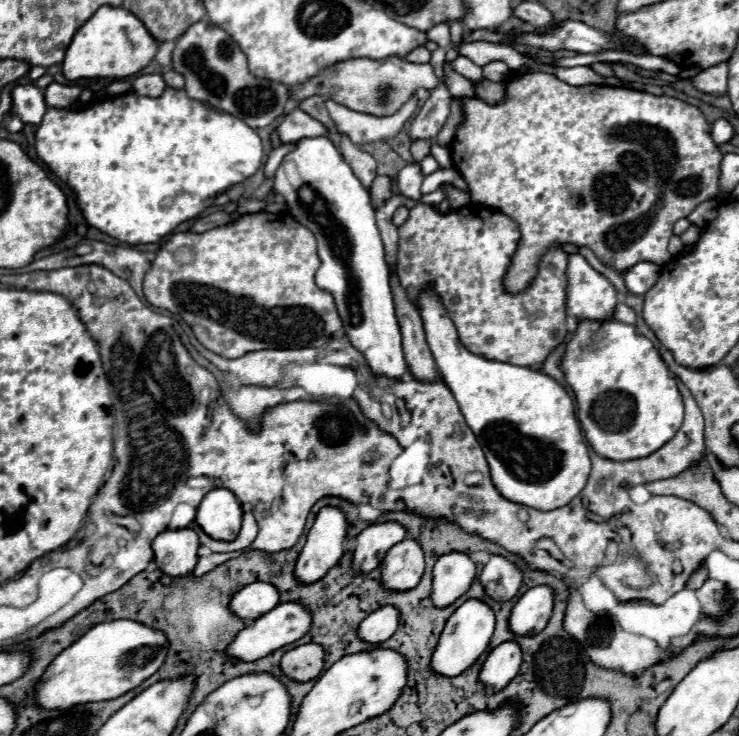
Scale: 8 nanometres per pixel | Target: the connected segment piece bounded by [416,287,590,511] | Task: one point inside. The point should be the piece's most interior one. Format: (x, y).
(525, 421)

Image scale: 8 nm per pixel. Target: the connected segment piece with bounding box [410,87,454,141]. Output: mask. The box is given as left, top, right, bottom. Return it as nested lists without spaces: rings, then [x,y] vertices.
[[[436,87],[436,91],[430,93],[430,99],[422,105],[416,119],[410,125],[412,141],[434,139],[440,133],[440,129],[444,127],[444,123],[450,115],[452,99],[454,97],[450,95],[450,91],[446,87]]]

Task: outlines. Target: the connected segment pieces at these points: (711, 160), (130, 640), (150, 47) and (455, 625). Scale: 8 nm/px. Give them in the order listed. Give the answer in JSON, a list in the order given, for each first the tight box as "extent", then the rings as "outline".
[{"extent":[452,73,722,293],"outline":[[[526,73],[526,75],[512,75],[508,79],[506,87],[506,99],[498,105],[488,105],[482,99],[462,99],[466,105],[466,119],[460,125],[456,139],[452,143],[452,163],[454,169],[464,177],[464,181],[470,187],[470,197],[474,203],[494,207],[502,211],[504,215],[512,217],[522,233],[520,245],[506,269],[504,275],[504,289],[508,293],[520,293],[530,287],[534,277],[538,275],[538,265],[542,255],[552,247],[552,245],[562,245],[562,243],[572,243],[576,247],[590,247],[596,257],[616,269],[618,273],[624,273],[626,269],[634,267],[640,261],[652,261],[656,265],[668,263],[670,253],[668,253],[668,241],[672,237],[672,227],[678,219],[688,217],[700,203],[708,199],[718,199],[720,193],[720,163],[722,163],[722,153],[718,145],[710,137],[710,123],[702,115],[700,109],[694,105],[688,105],[680,99],[674,97],[656,97],[644,91],[636,91],[630,87],[610,87],[610,85],[586,85],[586,87],[572,87],[564,81],[560,81],[554,75],[548,73]]]},{"extent":[36,619,168,709],"outline":[[[132,619],[98,623],[50,663],[44,679],[38,683],[36,699],[40,707],[56,709],[74,707],[76,703],[116,699],[138,687],[162,667],[168,645],[168,637],[162,631]]]},{"extent":[62,5,158,81],"outline":[[[104,5],[76,35],[72,37],[72,43],[66,49],[66,57],[62,61],[62,75],[68,81],[76,79],[124,79],[130,75],[136,75],[142,71],[156,55],[158,43],[148,35],[144,23],[136,19],[128,9],[124,7],[110,7]]]},{"extent":[432,599,496,677],"outline":[[[466,599],[446,621],[446,627],[440,635],[440,643],[432,657],[432,669],[448,677],[456,677],[462,671],[466,671],[486,651],[490,637],[494,633],[494,627],[496,627],[496,617],[492,607],[480,599]]]}]

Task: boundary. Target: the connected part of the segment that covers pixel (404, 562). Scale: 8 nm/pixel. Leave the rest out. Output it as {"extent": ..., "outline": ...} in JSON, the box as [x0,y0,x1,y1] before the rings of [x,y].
{"extent":[382,537,424,591],"outline":[[[406,537],[396,543],[382,565],[382,583],[392,591],[406,591],[416,587],[424,573],[424,549],[418,541]]]}

